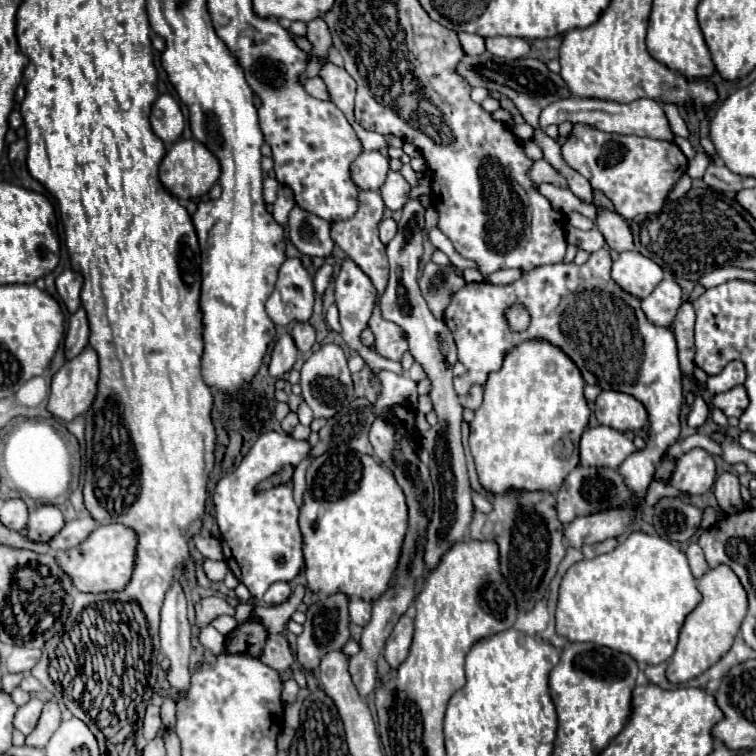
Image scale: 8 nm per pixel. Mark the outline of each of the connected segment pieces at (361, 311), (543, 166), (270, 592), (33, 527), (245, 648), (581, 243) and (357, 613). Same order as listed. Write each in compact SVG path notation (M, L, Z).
M346 258L346 260L340 262L340 270L334 276L334 296L336 296L336 306L338 306L338 312L340 312L342 338L348 344L348 348L352 348L354 352L358 352L366 360L366 364L374 370L374 374L378 374L380 370L392 370L396 374L404 374L404 370L402 370L402 366L398 362L392 362L392 360L386 360L382 356L376 356L376 352L372 348L364 346L362 340L360 340L360 334L362 334L364 328L368 328L368 320L370 320L372 308L376 304L376 288L370 282L370 278L350 258Z
M538 160L534 162L532 170L530 170L530 178L540 184L540 182L550 182L558 188L568 188L568 182L564 180L564 176L560 176L560 172L556 172L556 168L552 168L552 164L548 164L546 160Z
M274 582L274 584L266 590L266 594L264 594L262 600L264 600L266 604L276 606L276 604L286 602L288 596L290 596L290 584L288 584L288 582Z
M38 506L30 512L26 536L36 542L50 542L64 528L64 516L56 506Z
M248 620L240 624L226 642L226 652L248 652L252 656L260 656L266 642L266 628L258 620Z
M568 226L566 228L566 236L568 236L568 242L576 244L578 248L582 248L586 252L596 252L596 250L600 250L606 244L604 242L604 236L600 234L598 228L592 228L592 230L584 232L584 230L578 230L578 228Z
M352 598L350 600L350 620L358 626L366 626L368 620L370 620L370 610L372 610L372 604L366 602L366 600L360 600L360 598Z

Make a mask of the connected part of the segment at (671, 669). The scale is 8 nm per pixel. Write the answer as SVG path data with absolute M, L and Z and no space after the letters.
M718 564L716 568L710 568L698 580L698 590L702 594L702 600L686 616L686 620L680 628L680 640L678 640L676 652L668 662L666 676L672 684L688 682L688 680L700 676L704 670L708 670L714 662L718 662L730 650L734 636L738 634L740 624L746 616L748 598L746 598L744 586L740 584L740 580L732 572L732 568L728 568L726 564Z

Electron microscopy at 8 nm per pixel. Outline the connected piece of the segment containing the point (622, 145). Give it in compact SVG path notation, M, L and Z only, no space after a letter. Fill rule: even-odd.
M576 124L572 128L562 146L562 156L570 168L590 180L594 190L606 194L616 212L626 220L632 220L638 214L658 212L672 186L688 168L686 156L672 142L600 132L598 128L588 128L588 124Z

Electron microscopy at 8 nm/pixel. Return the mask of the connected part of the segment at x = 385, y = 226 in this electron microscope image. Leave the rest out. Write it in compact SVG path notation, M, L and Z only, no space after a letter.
M392 218L382 220L380 222L380 240L382 242L390 242L394 238L394 234L396 234L396 222Z

